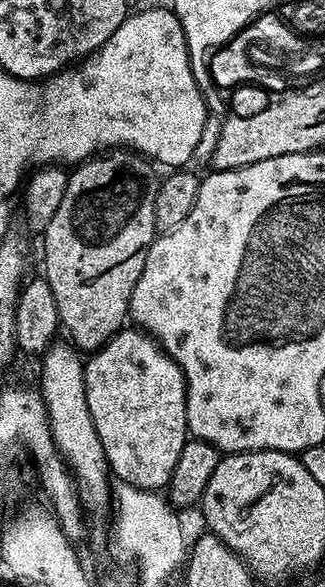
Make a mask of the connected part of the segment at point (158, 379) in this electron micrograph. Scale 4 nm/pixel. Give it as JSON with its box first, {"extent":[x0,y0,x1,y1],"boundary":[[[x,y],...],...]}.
{"extent":[84,326,188,490],"boundary":[[[137,326],[123,327],[103,348],[98,349],[85,361],[84,364],[84,390],[88,398],[88,411],[92,414],[92,426],[96,426],[96,434],[100,434],[100,446],[104,446],[106,461],[110,463],[111,473],[121,483],[131,484],[137,488],[148,488],[151,490],[162,490],[167,487],[172,478],[172,470],[176,470],[176,461],[180,458],[180,450],[184,450],[188,439],[188,429],[186,426],[186,379],[182,373],[182,368],[171,356],[167,356],[154,337]]]}

